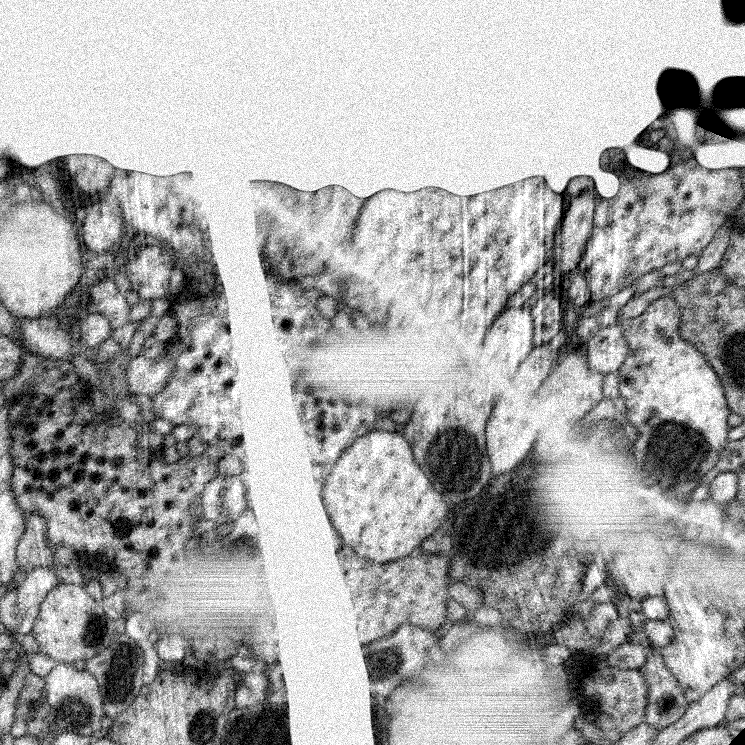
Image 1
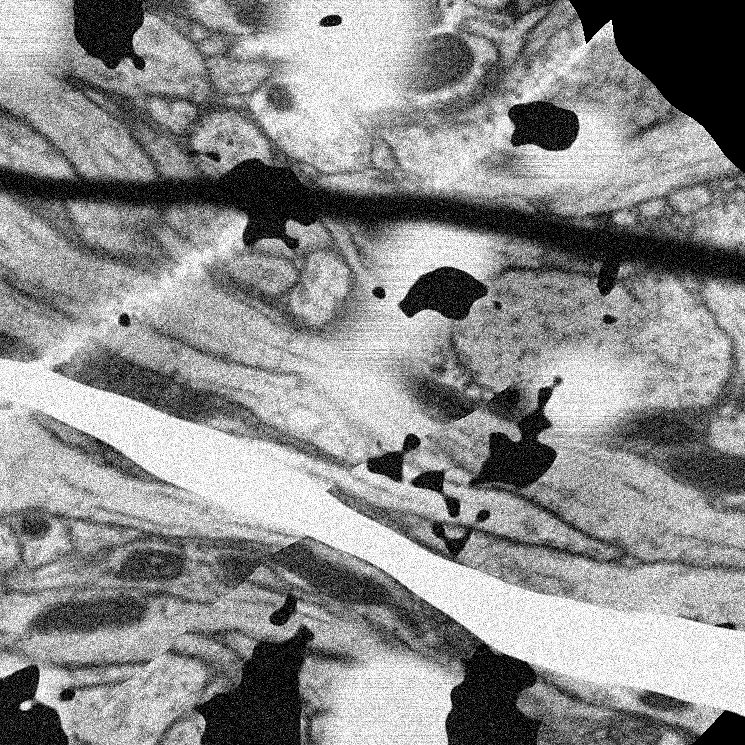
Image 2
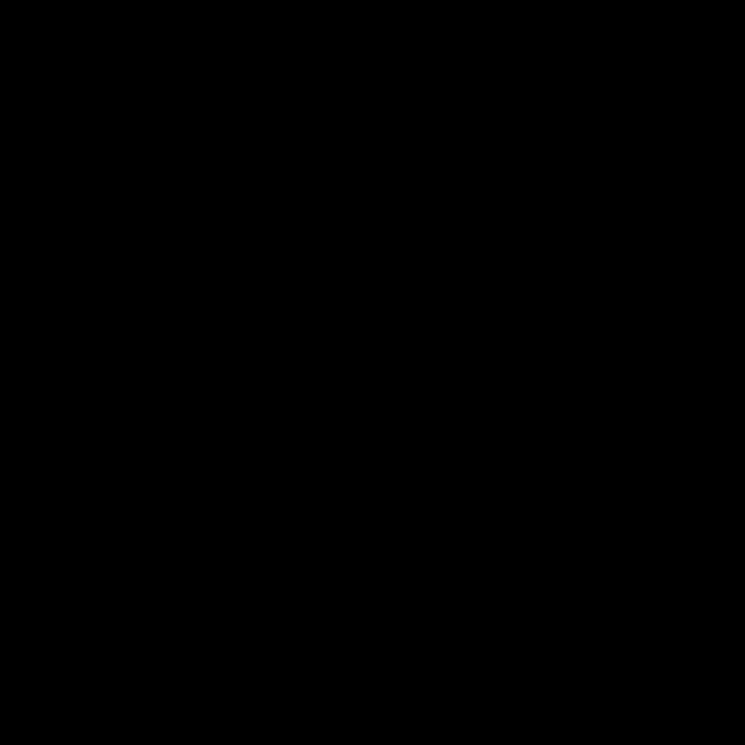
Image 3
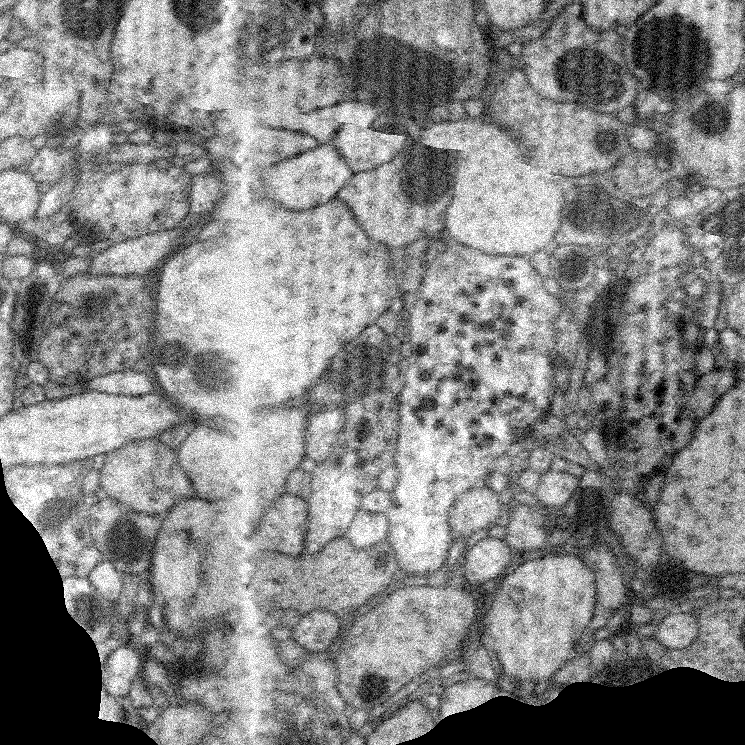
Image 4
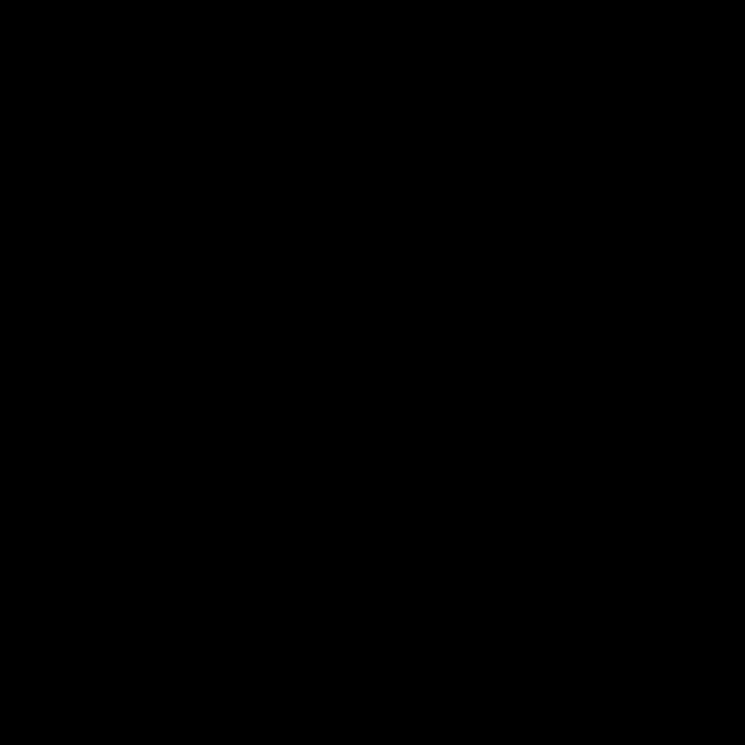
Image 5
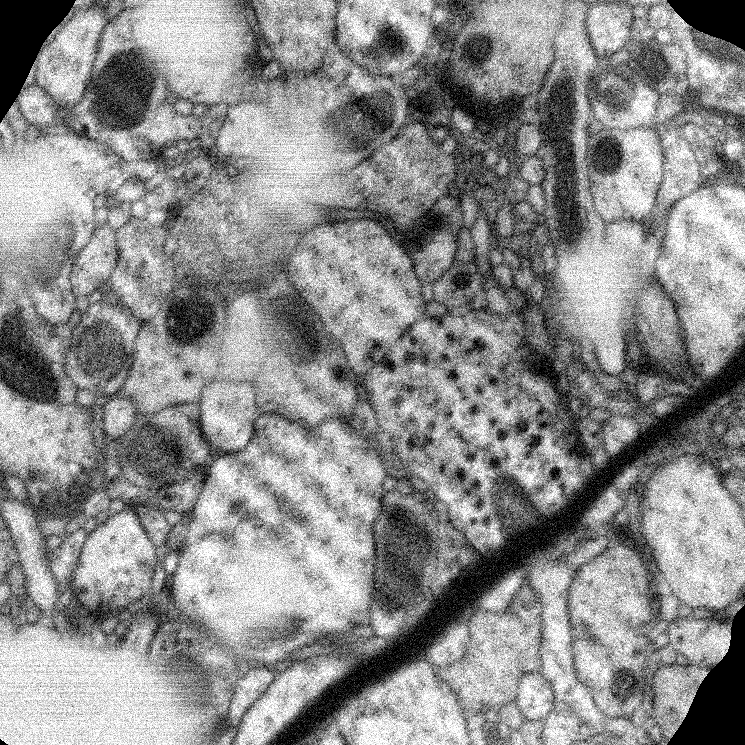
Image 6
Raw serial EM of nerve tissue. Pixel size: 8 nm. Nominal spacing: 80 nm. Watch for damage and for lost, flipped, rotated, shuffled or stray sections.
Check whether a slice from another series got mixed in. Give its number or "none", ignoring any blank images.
2

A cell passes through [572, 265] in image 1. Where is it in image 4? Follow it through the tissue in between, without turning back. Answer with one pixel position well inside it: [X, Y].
[137, 257]

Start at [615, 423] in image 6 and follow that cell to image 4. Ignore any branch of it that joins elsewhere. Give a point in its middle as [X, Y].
[554, 487]

